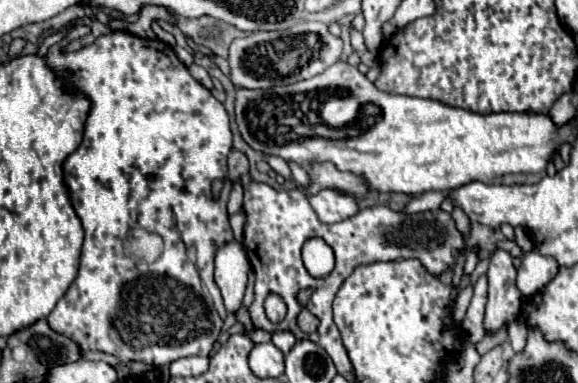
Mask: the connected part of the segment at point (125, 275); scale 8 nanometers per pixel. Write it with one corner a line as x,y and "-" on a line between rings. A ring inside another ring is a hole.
76,26
76,28
72,28
72,30
68,32
68,36
62,38
60,42
56,42
54,46
50,46
50,48
48,48
48,54
44,56
46,64
52,68
52,72
56,74
56,78
64,80
64,88
66,88
66,92
70,92
70,94
84,94
84,96
90,100
90,112
88,112
88,118
86,118
86,124
84,124
84,138
82,138
82,144
80,144
80,146
78,146
78,148
76,148
76,150
74,150
66,160
64,160
64,184
66,184
66,188
68,188
68,196
70,196
72,208
74,208
74,212
78,214
78,218
80,218
80,222
82,222
82,228
84,228
84,246
82,246
82,256
80,256
80,270
78,270
76,280
72,282
72,286
70,286
68,292
64,294
64,298
60,298
60,302
56,304
56,308
50,312
50,316
48,316
46,320
48,320
48,324
50,324
56,332
66,334
66,336
74,338
76,342
80,342
80,346
82,346
84,350
100,350
100,352
106,352
106,354
114,354
114,356
118,356
122,362
128,362
128,360
140,360
140,362
146,362
146,364
158,364
158,366
162,366
162,364
170,364
172,360
186,358
186,356
208,356
210,350
212,350
212,346
214,346
214,342
216,342
216,338
218,338
218,334
220,334
222,320
226,318
226,310
224,310
224,304
222,304
220,290
218,290
216,284
214,284
214,252
216,252
222,244
226,244
226,242
232,240
232,230
230,230
230,224
228,224
228,212
226,212
228,194
230,194
230,190
232,190
232,182
226,178
226,158
228,158
228,154
230,154
230,150
232,150
232,132
230,132
230,120
228,120
226,108
224,108
222,102
218,102
218,100
210,94
210,90
206,90
200,82
196,82
196,80
192,78
192,74
190,74
188,68
178,60
178,56
174,54
174,50
172,50
168,44
164,44
162,40
146,40
146,38
140,38
140,36
134,36
134,34
128,34
128,32
110,32
110,34
102,34
102,36
98,36
92,44
88,44
88,46
76,50
76,52
68,52
68,54
60,52
62,46
66,46
66,42
72,42
72,40
76,40
76,38
84,38
86,34
90,34
90,28
88,28
88,26
-
214,180
222,180
222,182
224,182
222,192
220,192
220,196
216,196
216,198
212,198
212,182
214,182
-
132,226
140,226
140,228
144,228
144,230
148,230
148,232
154,232
154,234
160,234
160,236
162,236
162,240
164,240
164,252
162,252
162,256
160,256
156,262
152,262
152,264
136,262
136,260
130,258
130,254
126,254
126,250
124,250
124,238
126,238
126,234
128,234
128,230
130,230
-
189,247
194,247
196,250
196,264
193,264
188,260
186,251
-
184,290
194,292
194,298
192,298
192,300
186,300
186,298
190,298
190,296
188,296
188,292
184,292
-
206,290
210,292
210,294
208,294
208,300
204,300

